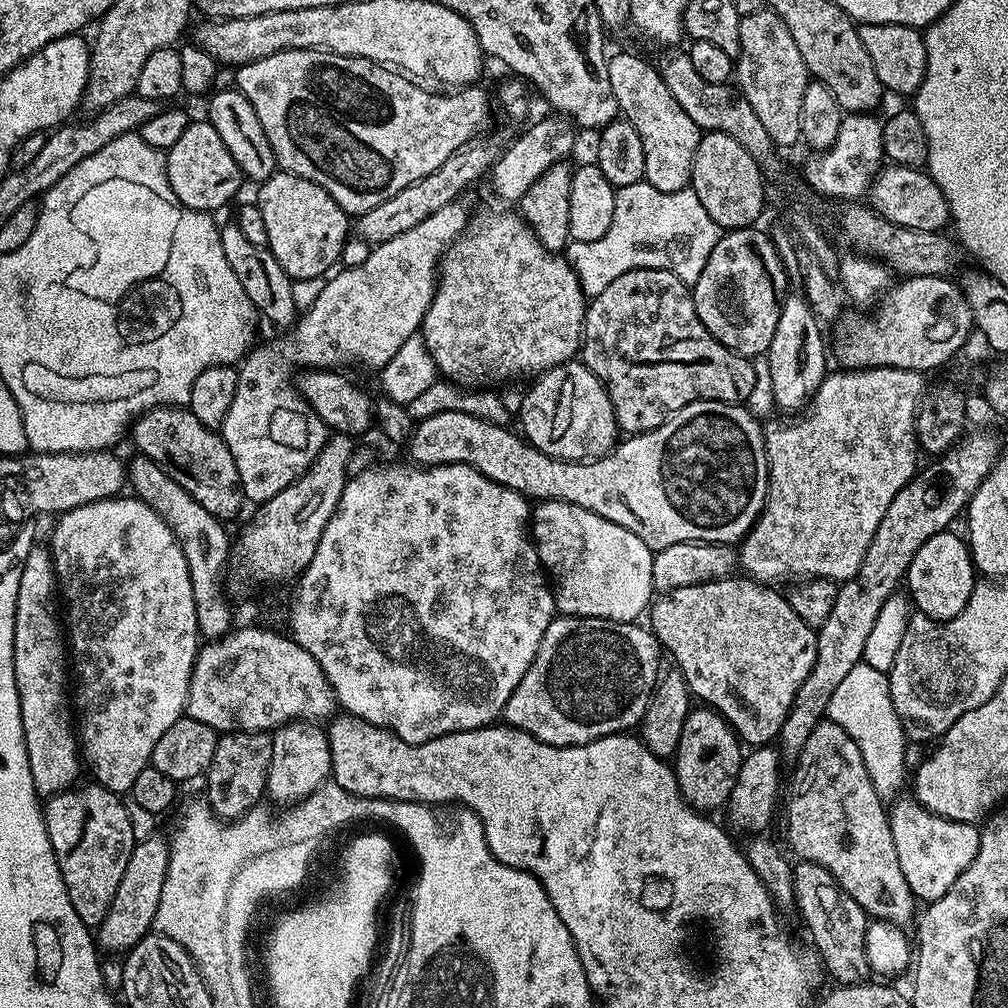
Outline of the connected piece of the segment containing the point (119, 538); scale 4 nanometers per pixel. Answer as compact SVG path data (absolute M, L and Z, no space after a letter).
M120 494L115 498L95 500L92 504L83 504L77 508L71 508L69 512L59 517L56 529L52 532L52 565L56 571L56 582L59 595L62 597L62 608L68 611L66 616L66 640L70 645L70 672L74 677L74 716L78 721L78 747L82 753L83 763L93 772L95 783L117 794L131 793L134 781L138 774L142 774L144 768L149 767L154 746L158 746L158 738L174 726L181 716L185 715L188 706L188 691L190 690L190 678L194 670L196 653L202 647L202 637L198 630L198 614L194 606L194 590L190 586L190 570L186 566L186 554L182 554L182 546L178 546L178 538L146 506L146 502L137 500L135 495Z

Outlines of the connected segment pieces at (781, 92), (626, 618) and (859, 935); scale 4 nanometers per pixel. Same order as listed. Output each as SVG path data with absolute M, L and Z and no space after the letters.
M767 6L756 8L753 12L745 11L740 17L738 26L740 39L740 53L734 58L734 84L741 96L750 102L754 114L762 122L766 134L770 134L772 143L777 149L784 150L791 144L801 143L800 131L802 130L802 98L806 98L806 86L810 82L806 62L802 62L802 54L794 38L790 38L790 30L786 30L786 22L778 18L778 14Z
M541 500L530 512L530 535L532 543L536 545L536 553L540 563L544 565L545 573L550 577L550 587L556 598L556 611L559 615L602 618L603 620L613 620L619 624L631 624L639 621L641 619L639 616L643 612L645 615L649 611L654 600L654 589L652 587L652 558L654 552L653 549L646 546L646 542L642 542L642 538L638 538L638 534L626 530L626 526L618 526L618 522L610 522L606 518L602 518L602 514L594 514L594 510L574 506L565 500Z
M800 860L793 867L792 881L796 887L795 911L800 911L800 916L812 935L811 947L820 957L827 975L829 972L840 986L865 983L870 976L864 949L870 918L862 906L858 906L858 902L854 902L854 898L850 898L842 886L838 886L830 870L809 860Z

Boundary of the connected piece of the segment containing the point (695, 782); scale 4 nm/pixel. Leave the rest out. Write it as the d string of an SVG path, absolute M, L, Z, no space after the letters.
M696 707L689 711L686 726L682 726L682 738L674 757L674 771L685 802L705 814L712 814L715 808L723 809L727 805L734 790L742 759L742 741L716 709Z

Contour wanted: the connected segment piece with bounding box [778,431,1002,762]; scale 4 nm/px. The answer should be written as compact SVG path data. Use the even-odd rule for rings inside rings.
M971 432L939 458L933 459L936 460L933 464L925 468L923 465L911 482L894 494L894 502L890 502L890 510L886 510L882 522L878 522L878 530L866 550L866 558L862 558L862 566L858 566L858 574L837 587L830 618L826 618L816 634L814 666L806 676L806 682L798 688L798 694L794 694L790 714L786 714L786 722L782 722L778 751L785 761L799 760L810 734L814 734L814 726L821 724L828 715L830 694L834 694L842 678L846 678L846 674L863 661L866 638L878 618L878 610L882 610L882 602L897 595L899 588L896 587L905 583L914 554L918 554L918 550L922 550L924 543L934 538L934 534L947 532L953 527L956 515L967 509L972 495L978 486L982 486L1000 457L1002 441L994 433Z

